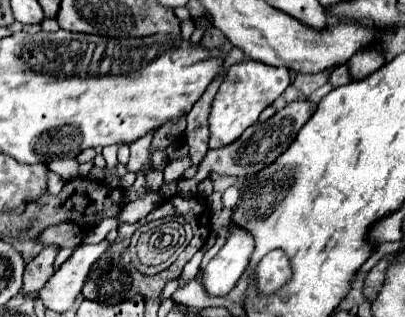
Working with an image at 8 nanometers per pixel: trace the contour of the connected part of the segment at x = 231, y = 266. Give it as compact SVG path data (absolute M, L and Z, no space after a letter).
M243 230L229 234L219 254L203 268L203 290L209 296L227 296L243 276L253 250L251 236Z

